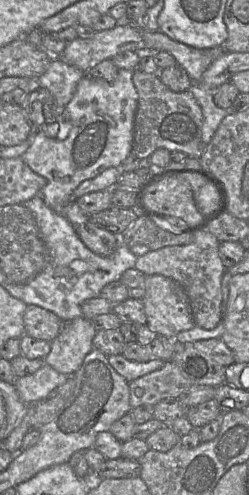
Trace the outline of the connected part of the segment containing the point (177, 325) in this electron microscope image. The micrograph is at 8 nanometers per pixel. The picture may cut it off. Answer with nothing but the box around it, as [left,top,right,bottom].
[142,275,195,338]

